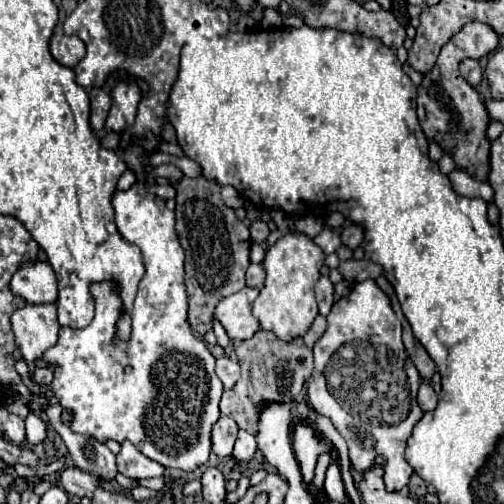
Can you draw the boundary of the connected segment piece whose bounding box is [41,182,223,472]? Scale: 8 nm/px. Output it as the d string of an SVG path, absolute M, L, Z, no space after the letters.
M133 184L127 192L115 192L113 194L113 210L117 212L117 226L119 226L119 232L123 236L123 240L127 240L129 244L135 244L139 246L141 254L143 254L143 264L145 264L145 276L141 278L139 282L139 290L137 290L137 300L133 304L133 310L131 310L131 338L129 340L119 340L117 338L117 322L121 320L123 316L123 300L119 296L119 284L115 280L103 280L103 282L95 282L91 286L91 296L95 298L95 318L91 320L89 326L85 328L67 328L67 326L61 326L59 328L59 340L53 348L49 348L45 354L43 354L43 362L51 364L51 370L53 370L53 382L51 382L51 392L55 394L55 398L59 400L63 412L67 412L71 418L69 418L69 428L77 434L83 434L83 436L89 436L97 442L107 442L107 440L115 440L115 442L123 442L123 440L131 440L147 458L159 462L161 466L165 468L177 468L177 470L183 470L183 472L191 472L195 470L197 466L205 464L209 460L209 454L211 454L211 428L215 424L215 420L219 420L219 398L221 398L221 392L223 392L223 384L221 380L217 378L215 374L215 356L207 350L207 346L203 344L201 338L197 338L193 332L191 332L191 326L189 326L189 320L187 320L187 308L189 308L189 300L187 300L187 290L185 290L185 252L177 240L177 234L175 234L175 214L165 206L165 200L161 200L159 196L155 194L149 194L147 192L147 184Z

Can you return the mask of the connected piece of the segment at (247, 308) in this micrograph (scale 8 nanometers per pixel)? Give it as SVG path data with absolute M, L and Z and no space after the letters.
M245 286L237 294L231 294L217 304L217 310L215 310L217 320L223 324L231 340L235 342L247 340L259 330L259 322L251 314L251 306L257 296L259 296L257 288Z

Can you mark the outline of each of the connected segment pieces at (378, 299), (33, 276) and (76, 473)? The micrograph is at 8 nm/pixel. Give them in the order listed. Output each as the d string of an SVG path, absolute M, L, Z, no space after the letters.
M363 280L343 296L327 316L327 330L317 340L315 368L307 382L307 398L317 414L327 416L349 444L351 464L357 472L367 470L377 454L385 456L385 486L401 490L413 476L405 462L405 442L423 418L417 404L419 374L411 364L403 342L401 322L391 310L387 294L375 280Z
M27 262L11 278L11 292L31 304L57 300L57 278L47 262Z
M75 466L65 468L65 470L59 474L59 484L61 484L61 488L63 488L67 494L79 496L79 498L81 498L81 496L91 498L93 490L99 486L99 482L97 482L95 476L83 472L83 470L75 468Z

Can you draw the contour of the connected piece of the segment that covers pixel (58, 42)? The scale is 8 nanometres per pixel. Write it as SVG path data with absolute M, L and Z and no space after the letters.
M65 34L53 36L51 38L51 54L59 64L73 68L85 56L85 44L77 36L65 36Z

